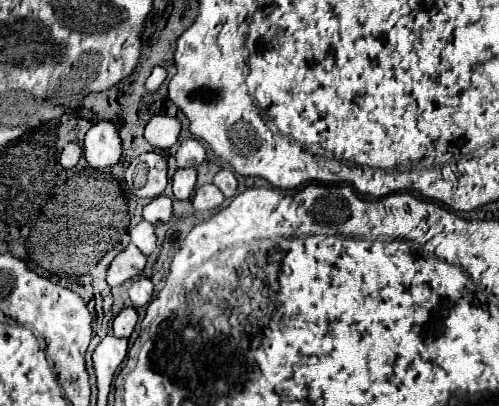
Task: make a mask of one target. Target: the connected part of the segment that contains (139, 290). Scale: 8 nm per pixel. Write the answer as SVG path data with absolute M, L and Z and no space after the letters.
M143 276L137 278L133 286L129 288L129 298L131 298L133 308L147 306L151 302L151 296L153 296L153 284L149 278L143 278Z

